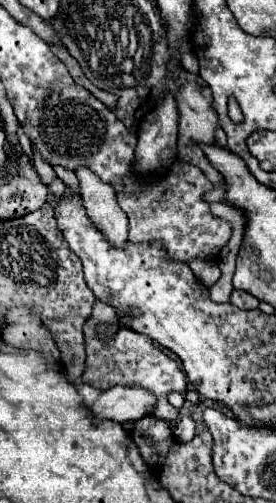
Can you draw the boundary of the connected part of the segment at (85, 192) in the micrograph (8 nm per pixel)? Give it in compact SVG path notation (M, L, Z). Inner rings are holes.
M79 168L75 174L89 220L103 232L111 246L123 248L127 244L127 214L119 208L115 190L87 168Z

